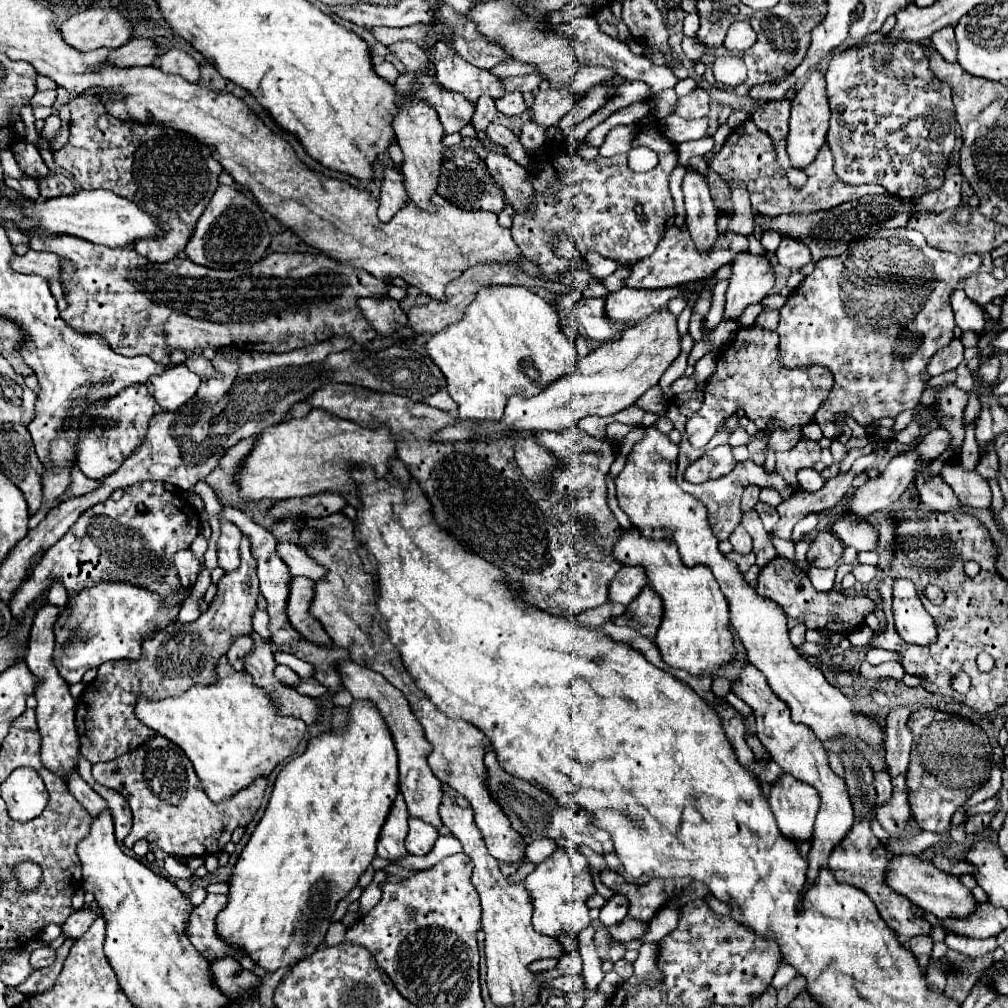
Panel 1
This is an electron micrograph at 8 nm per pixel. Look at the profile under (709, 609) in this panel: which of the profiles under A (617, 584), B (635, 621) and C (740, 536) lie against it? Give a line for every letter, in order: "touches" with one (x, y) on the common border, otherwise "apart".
A: touches (641, 568)
B: touches (662, 607)
C: apart

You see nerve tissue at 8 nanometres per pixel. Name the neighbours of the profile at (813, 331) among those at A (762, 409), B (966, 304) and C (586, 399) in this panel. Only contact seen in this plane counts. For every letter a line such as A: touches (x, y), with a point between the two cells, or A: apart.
A: touches (803, 365)
B: touches (951, 305)
C: apart

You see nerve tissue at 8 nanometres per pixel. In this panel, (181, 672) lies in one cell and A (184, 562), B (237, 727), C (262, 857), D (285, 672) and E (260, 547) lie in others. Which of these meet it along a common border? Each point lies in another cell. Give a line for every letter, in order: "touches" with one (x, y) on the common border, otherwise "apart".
A: apart
B: touches (172, 696)
C: apart
D: apart
E: touches (253, 560)

